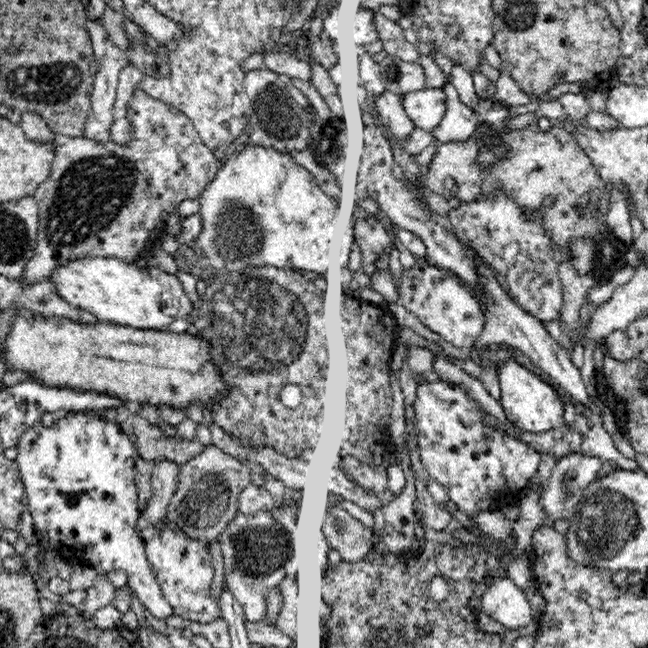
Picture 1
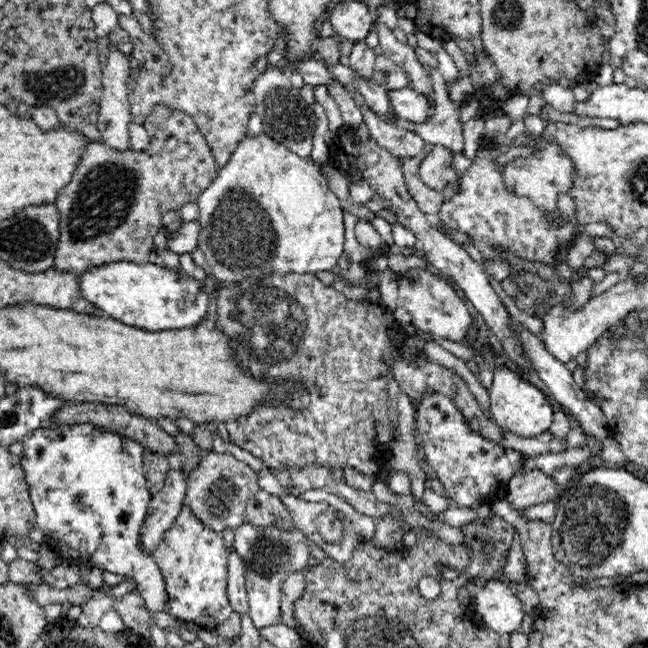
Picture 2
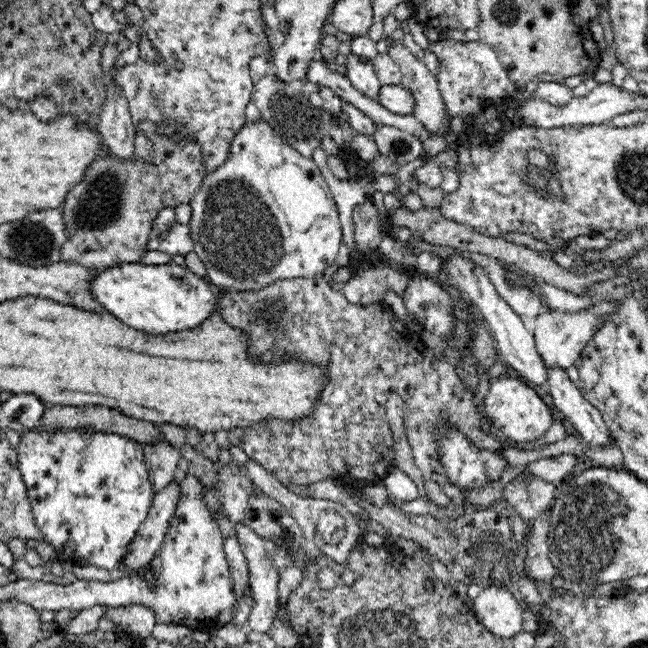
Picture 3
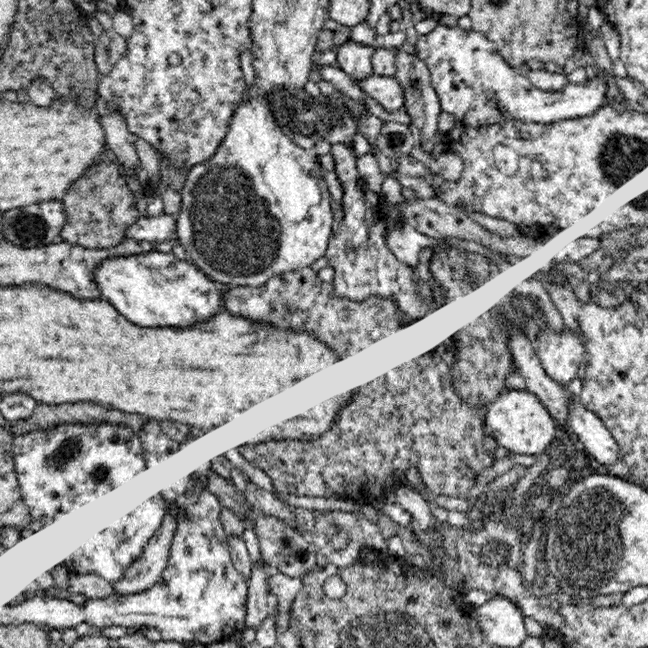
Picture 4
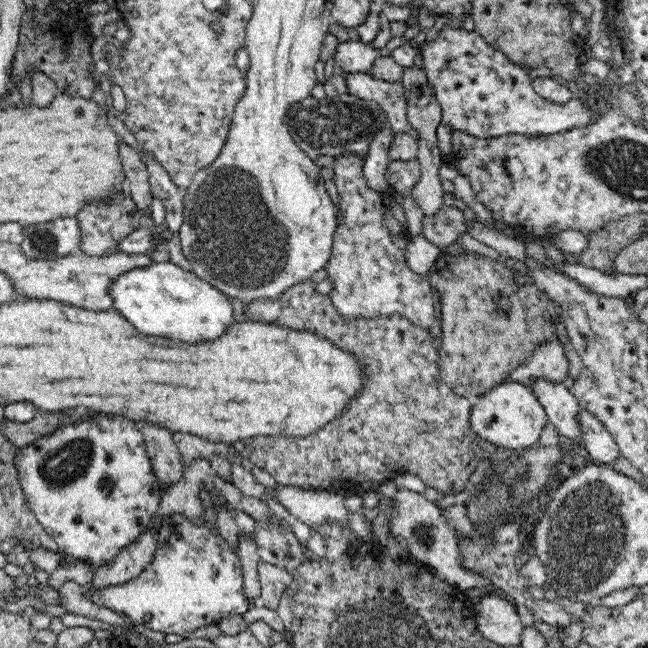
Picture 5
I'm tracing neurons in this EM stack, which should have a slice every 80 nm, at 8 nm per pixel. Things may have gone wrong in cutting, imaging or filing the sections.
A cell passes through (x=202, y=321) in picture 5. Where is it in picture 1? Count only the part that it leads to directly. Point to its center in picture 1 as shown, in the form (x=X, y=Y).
(x=119, y=294)

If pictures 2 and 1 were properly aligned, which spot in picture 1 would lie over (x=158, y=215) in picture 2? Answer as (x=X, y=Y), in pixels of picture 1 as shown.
(x=146, y=214)

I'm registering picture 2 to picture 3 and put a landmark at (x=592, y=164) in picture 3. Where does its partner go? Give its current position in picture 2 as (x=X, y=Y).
(x=592, y=164)

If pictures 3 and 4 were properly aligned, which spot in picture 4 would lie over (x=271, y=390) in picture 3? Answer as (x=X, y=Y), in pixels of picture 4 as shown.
(x=265, y=380)

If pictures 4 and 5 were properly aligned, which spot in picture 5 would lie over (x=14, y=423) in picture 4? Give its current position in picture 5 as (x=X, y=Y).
(x=17, y=428)

